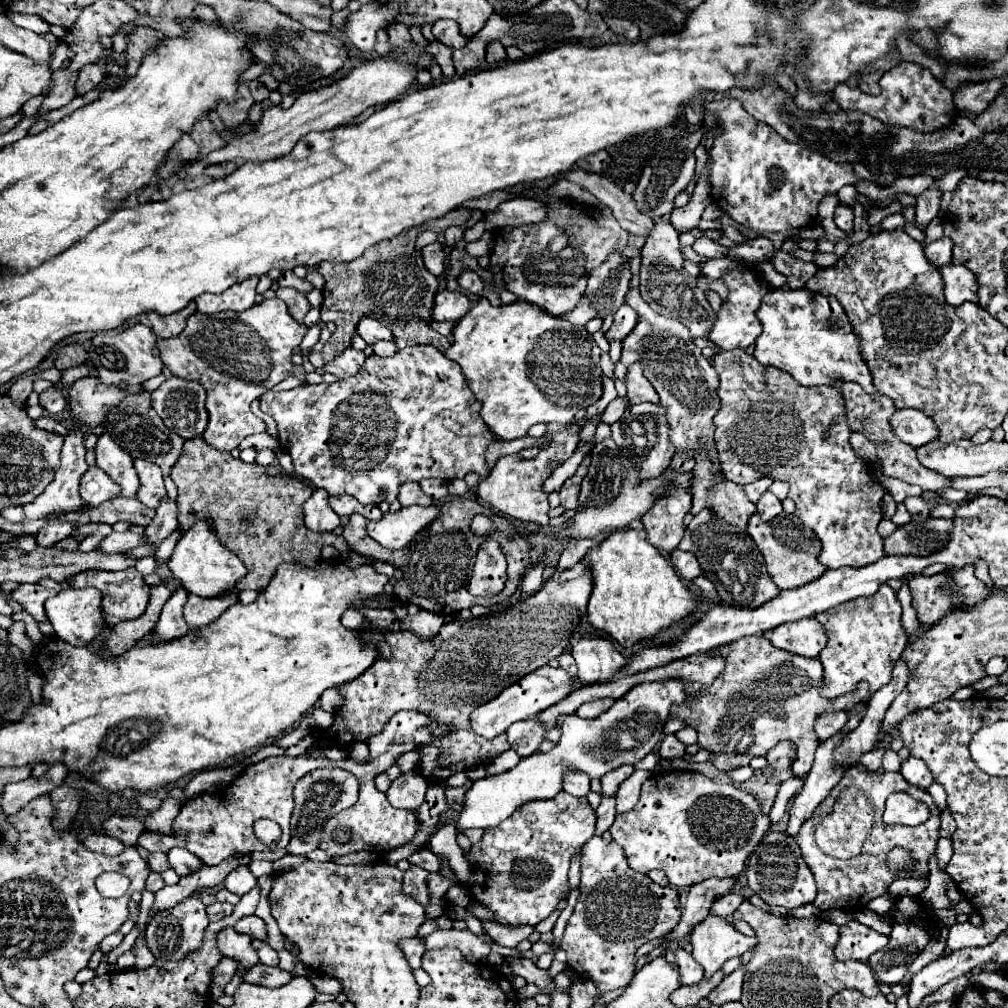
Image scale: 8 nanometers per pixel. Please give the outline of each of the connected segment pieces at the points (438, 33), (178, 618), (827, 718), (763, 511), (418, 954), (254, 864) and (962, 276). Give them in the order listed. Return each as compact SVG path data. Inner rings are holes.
M438 19L434 25L434 37L438 43L450 47L450 49L460 49L466 45L466 37L460 33L458 23L450 19Z
M178 589L166 601L162 615L158 619L158 625L154 627L156 641L174 641L174 639L184 637L188 633L188 625L182 617L182 607L186 603L186 597L188 597L188 593L184 589Z
M846 711L822 713L822 717L818 717L818 721L814 723L814 731L816 731L820 741L826 741L826 737L832 737L834 733L840 733L842 727L846 725L846 721L848 721Z
M766 491L766 493L758 499L756 507L758 507L758 515L762 517L762 521L770 521L772 517L776 517L776 515L782 513L782 503L780 503L770 491Z
M414 937L414 939L402 939L400 941L400 949L404 951L408 963L412 969L420 967L420 961L422 961L422 955L426 951L426 947L422 945L422 939L420 937Z
M250 861L248 869L254 873L254 877L272 875L272 863L270 861Z
M948 265L948 267L942 267L940 273L946 283L944 293L946 293L946 301L950 305L958 307L966 301L972 301L972 303L978 301L978 297L976 297L978 283L976 283L974 273L970 273L970 269L966 269L962 265Z

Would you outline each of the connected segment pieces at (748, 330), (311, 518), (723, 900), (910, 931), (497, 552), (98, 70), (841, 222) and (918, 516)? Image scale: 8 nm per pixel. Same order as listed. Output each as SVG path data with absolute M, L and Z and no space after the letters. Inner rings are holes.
M750 267L728 271L726 275L722 275L722 281L728 287L728 297L724 299L722 309L718 311L718 319L716 319L714 329L708 339L714 341L716 345L720 345L722 349L736 349L736 347L746 349L762 333L762 325L756 317L756 309L760 307L762 297L768 293L768 283L758 273L754 273L754 269L750 269Z
M316 489L312 497L302 505L304 525L312 531L334 531L340 525L340 517L328 505L328 493Z
M728 893L728 895L724 895L724 897L720 897L720 899L716 899L716 901L712 903L710 915L728 917L728 915L732 915L732 913L738 909L738 905L740 905L742 901L744 901L742 895L738 895L738 893Z
M896 923L892 927L888 945L868 959L874 977L886 985L902 983L908 965L920 955L928 941L930 933L926 927L914 923Z
M488 537L480 545L468 589L476 597L494 597L504 589L506 579L506 557L498 541Z
M92 63L92 65L84 65L80 71L78 71L78 81L76 81L76 93L82 95L82 93L88 93L92 91L94 87L100 85L100 81L104 79L106 71L100 63Z
M840 203L840 205L836 207L834 221L836 221L836 225L838 225L846 235L852 235L852 221L854 221L854 213L852 213L852 207L850 207L850 205Z
M906 497L904 505L914 521L926 521L930 517L930 505L922 497Z

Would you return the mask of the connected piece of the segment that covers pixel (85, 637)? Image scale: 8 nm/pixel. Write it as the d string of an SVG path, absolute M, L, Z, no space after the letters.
M84 587L84 589L64 589L58 595L50 597L46 601L46 615L56 631L56 635L62 641L68 641L74 647L82 647L88 645L90 641L94 641L98 637L98 633L102 631L102 625L106 625L104 617L102 617L102 593L98 593L98 589L94 587Z

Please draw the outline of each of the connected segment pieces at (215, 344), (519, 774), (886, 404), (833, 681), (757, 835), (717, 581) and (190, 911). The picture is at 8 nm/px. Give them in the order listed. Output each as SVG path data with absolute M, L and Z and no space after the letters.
M276 297L276 299L266 299L260 305L254 305L242 313L234 313L234 311L222 311L222 313L214 313L214 315L194 313L188 319L186 329L178 337L158 339L158 349L160 349L160 357L162 357L164 365L168 367L168 371L172 375L184 377L184 379L198 379L204 385L204 389L208 391L206 409L208 409L210 419L208 419L208 427L202 435L206 439L206 443L218 451L232 451L240 445L240 441L244 437L266 431L266 423L250 411L250 403L256 397L260 397L262 393L266 393L276 383L284 381L286 377L298 377L300 381L306 381L306 371L294 369L294 363L290 361L294 349L300 345L300 341L304 339L306 333L308 333L308 327L304 323L294 321L290 317L284 301Z
M668 679L636 685L622 699L614 701L614 705L596 719L580 719L578 715L566 715L562 737L552 751L534 753L526 759L520 759L520 763L506 773L474 781L472 789L466 793L462 813L456 815L452 809L448 809L442 815L440 823L444 825L450 817L456 817L458 829L496 827L506 817L510 817L514 809L520 807L522 803L534 799L548 799L554 797L558 791L562 791L564 769L578 769L588 773L590 777L600 779L602 775L606 775L612 769L618 769L620 765L626 763L632 765L644 759L660 741L662 727L670 715L670 707L674 703L684 701L684 697L686 697L684 683Z
M846 381L842 387L840 387L840 393L842 393L842 399L846 403L846 419L850 423L850 431L854 433L862 433L866 439L870 439L878 451L878 461L882 463L882 471L886 477L896 477L896 479L902 479L906 483L912 483L912 485L920 485L922 489L926 491L940 491L940 489L946 489L950 479L948 477L942 477L938 473L932 473L928 469L924 469L920 465L920 461L916 459L916 451L898 441L896 435L892 433L890 429L890 423L888 423L888 417L896 411L894 403L890 401L890 397L886 395L868 395L860 385L856 383L850 383Z
M882 585L876 595L852 599L814 617L818 619L818 623L822 623L828 637L828 645L818 655L824 667L824 677L820 685L822 697L836 699L844 693L852 693L860 681L868 683L870 693L890 683L892 669L900 659L908 637L900 621L900 603L896 599L896 593L888 585Z
M666 771L652 775L642 783L640 799L636 807L628 813L618 813L614 825L610 827L612 839L624 849L628 865L638 873L650 873L652 869L662 869L674 887L690 887L702 883L708 877L736 877L742 873L744 863L752 849L762 841L770 827L768 815L760 811L760 803L736 789L734 785L716 783L694 771Z
M704 509L698 515L694 515L690 525L686 527L684 539L680 541L678 549L690 551L698 557L702 571L716 585L722 603L754 609L768 603L780 593L780 589L774 585L772 577L768 575L764 557L754 545L752 537L748 533L742 533L738 527L724 523L710 509Z
M188 897L182 903L178 903L174 909L160 911L150 919L150 923L146 927L148 949L152 951L152 955L156 959L180 961L188 953L194 953L194 951L198 951L202 947L206 925L208 925L208 917L206 917L204 903L200 901L200 897Z

